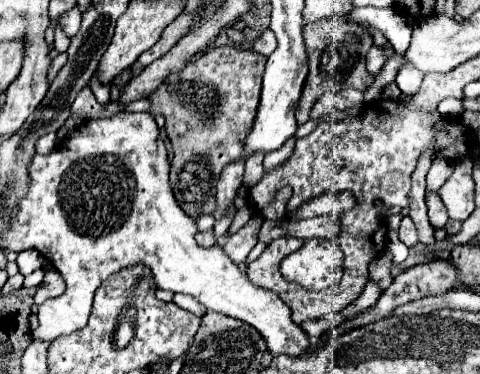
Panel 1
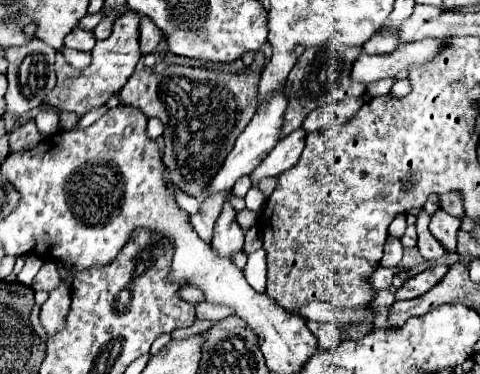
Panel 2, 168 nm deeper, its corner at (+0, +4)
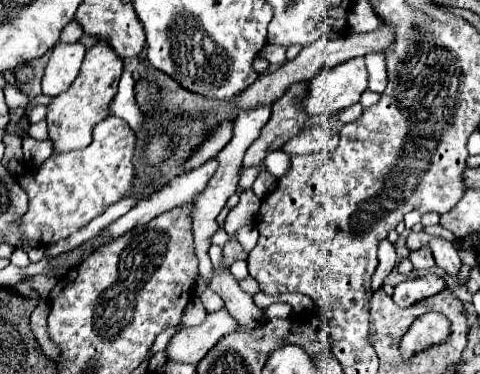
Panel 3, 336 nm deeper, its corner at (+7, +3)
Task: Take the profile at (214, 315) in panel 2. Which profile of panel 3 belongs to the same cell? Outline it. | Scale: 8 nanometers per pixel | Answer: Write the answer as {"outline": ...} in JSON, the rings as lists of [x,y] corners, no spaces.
{"outline":[[[273,303],[269,307],[265,307],[265,321],[273,319],[273,317],[289,317],[293,315],[293,307],[289,303]]]}

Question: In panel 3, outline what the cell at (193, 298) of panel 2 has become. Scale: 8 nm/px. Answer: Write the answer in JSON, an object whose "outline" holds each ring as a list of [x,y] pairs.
{"outline":[[[195,297],[186,307],[183,316],[181,318],[181,326],[193,327],[199,325],[201,321],[205,320],[205,309],[201,305],[199,297]]]}

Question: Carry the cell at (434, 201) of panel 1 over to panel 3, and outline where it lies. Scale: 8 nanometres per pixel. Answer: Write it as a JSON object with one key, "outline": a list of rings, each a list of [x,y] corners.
{"outline":[[[431,237],[429,241],[429,247],[431,247],[431,253],[435,257],[435,263],[445,269],[449,275],[457,275],[459,269],[461,269],[461,259],[453,247],[451,241],[443,239],[443,237]]]}

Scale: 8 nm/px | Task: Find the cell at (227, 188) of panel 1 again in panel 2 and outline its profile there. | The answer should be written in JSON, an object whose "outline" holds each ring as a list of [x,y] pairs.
{"outline":[[[228,194],[226,198],[226,204],[224,204],[224,210],[220,214],[220,218],[216,220],[216,230],[214,230],[214,238],[210,242],[210,246],[214,248],[214,252],[218,256],[224,256],[228,260],[232,260],[232,256],[236,252],[242,250],[244,246],[244,230],[236,224],[234,216],[234,208],[230,206],[230,198],[232,194]]]}

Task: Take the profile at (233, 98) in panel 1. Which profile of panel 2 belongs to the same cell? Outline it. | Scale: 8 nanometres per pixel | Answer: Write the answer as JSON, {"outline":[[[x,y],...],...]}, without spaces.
{"outline":[[[257,52],[254,64],[242,72],[242,74],[226,74],[226,72],[216,72],[216,70],[200,70],[200,68],[188,68],[188,66],[168,66],[160,74],[152,74],[150,70],[134,72],[124,88],[118,92],[118,98],[122,104],[130,104],[134,108],[140,108],[146,116],[154,116],[162,120],[164,124],[164,152],[162,160],[168,170],[168,180],[188,192],[190,196],[200,198],[204,188],[208,186],[210,178],[220,170],[224,158],[232,150],[236,138],[242,134],[246,124],[252,120],[256,112],[256,90],[260,82],[260,70],[265,66],[265,56],[262,52]]]}

